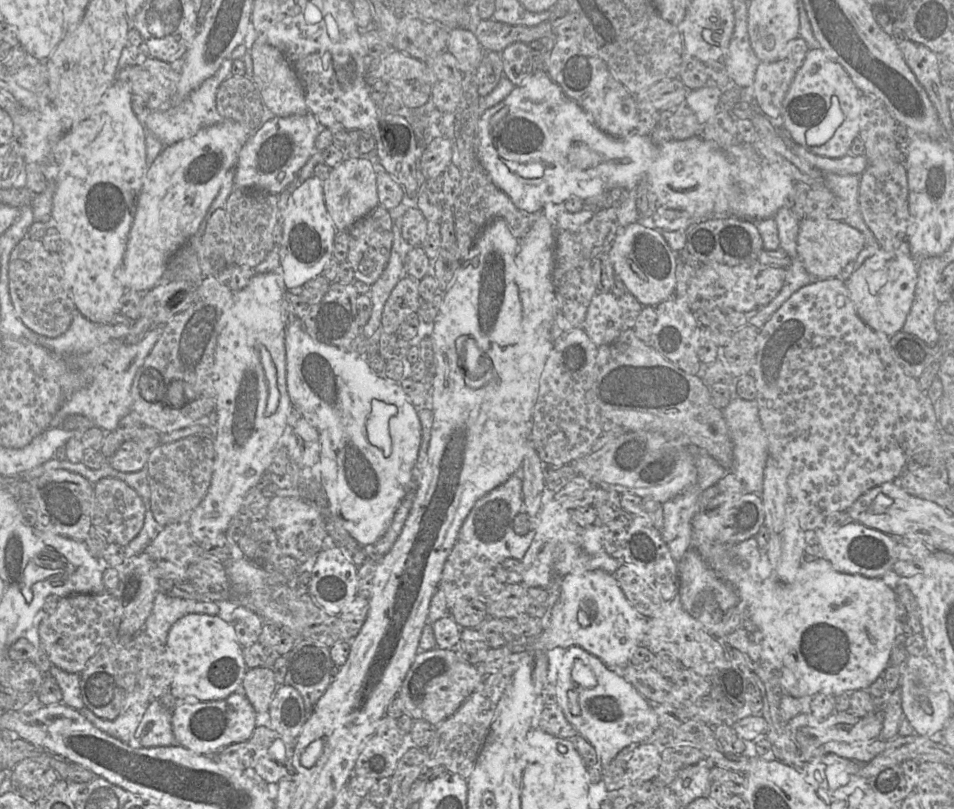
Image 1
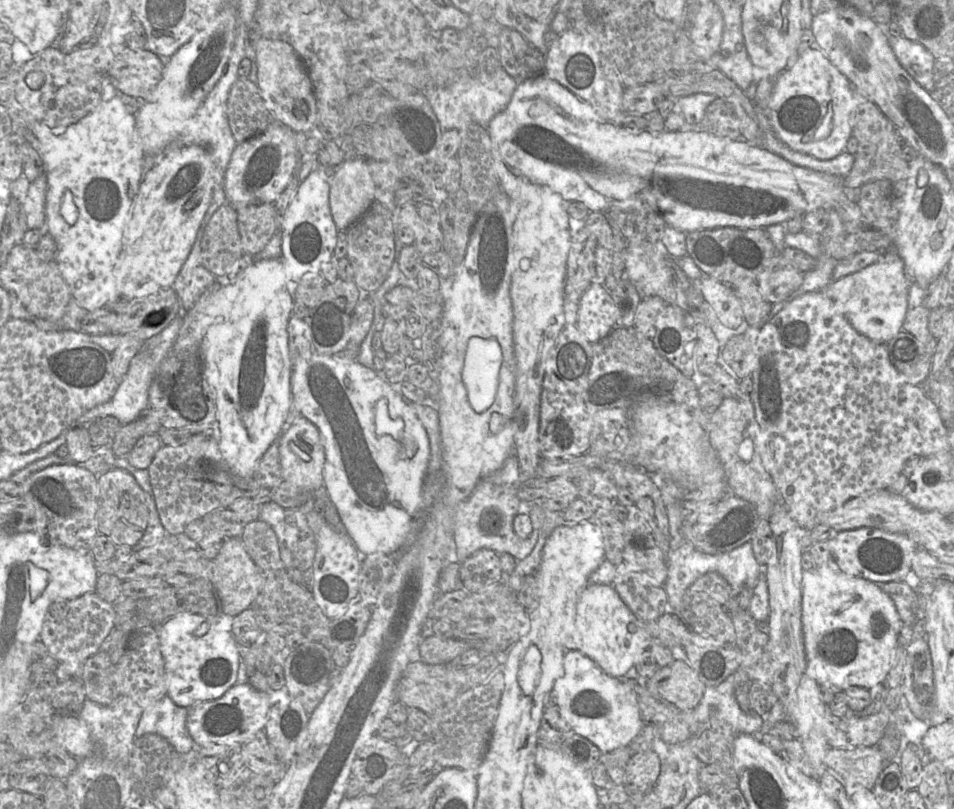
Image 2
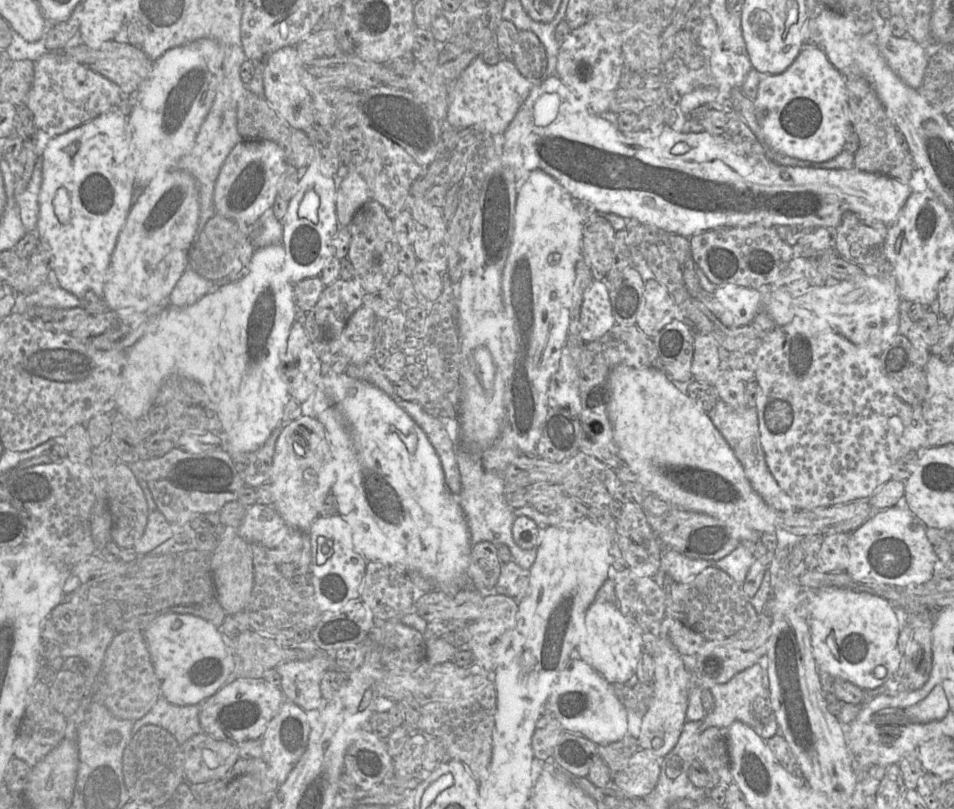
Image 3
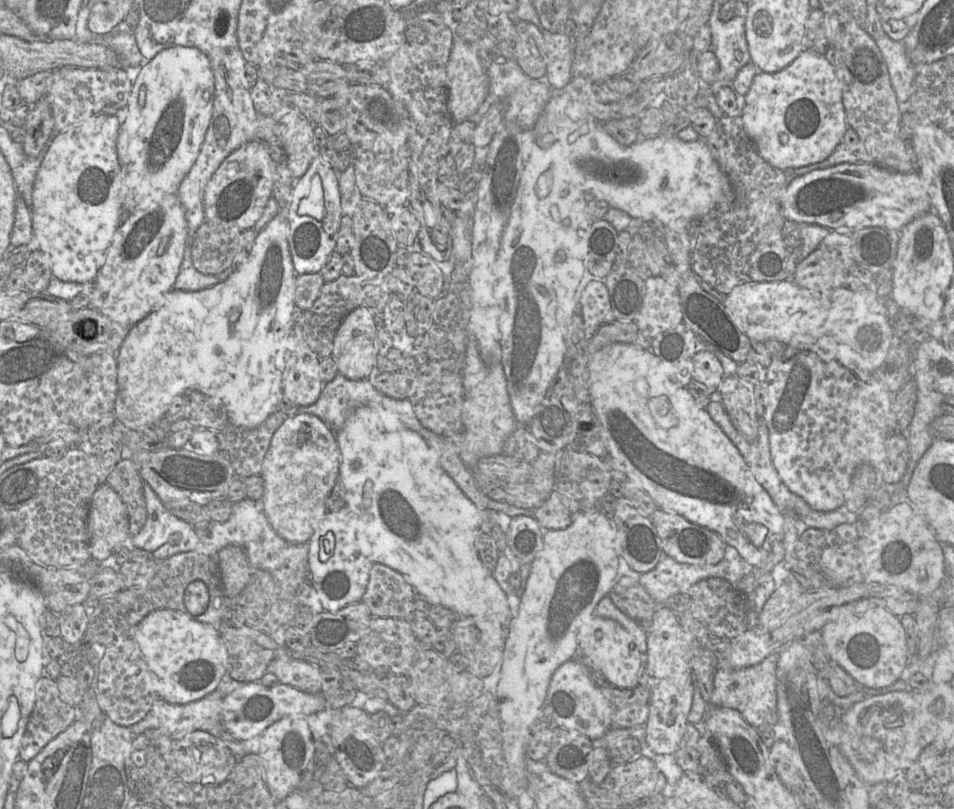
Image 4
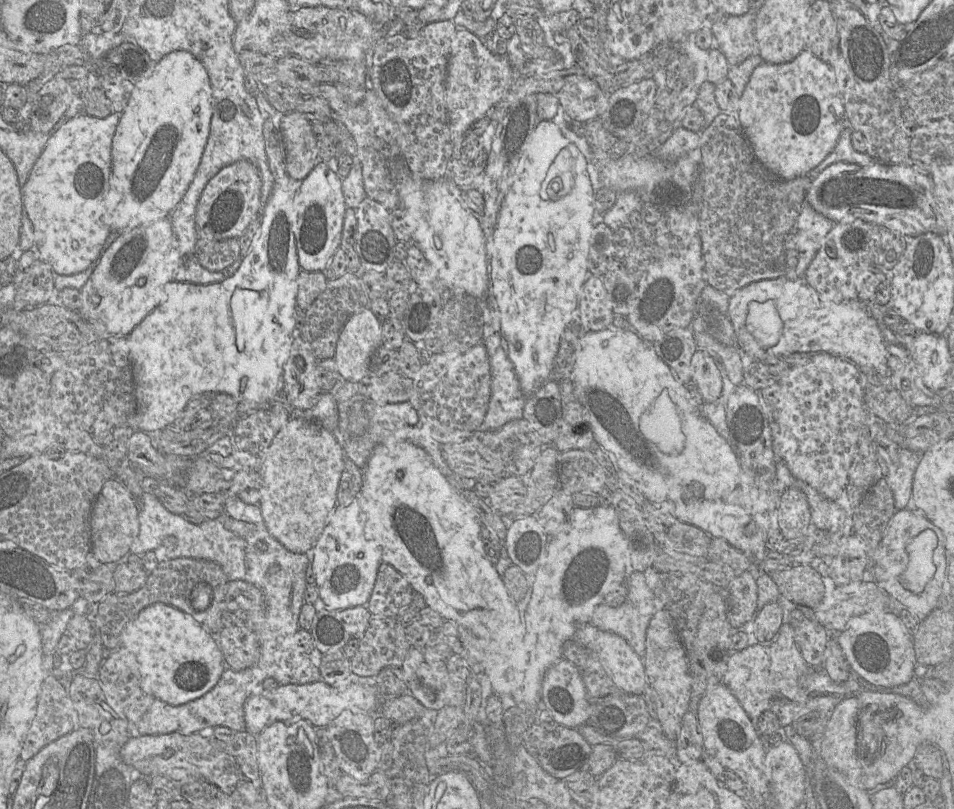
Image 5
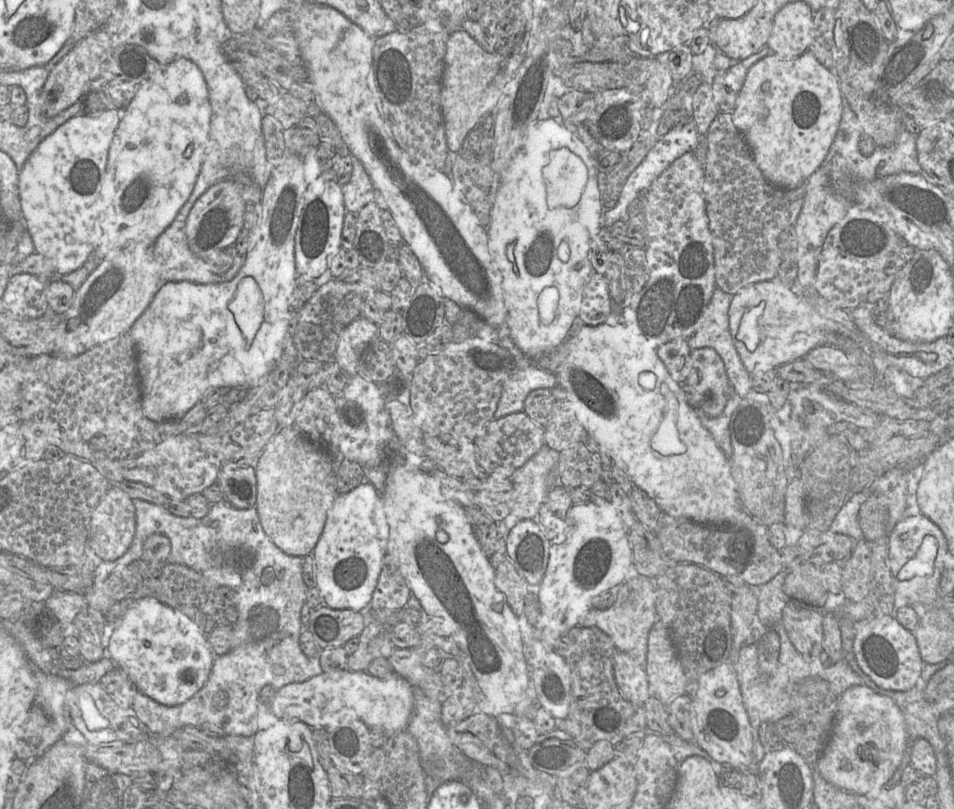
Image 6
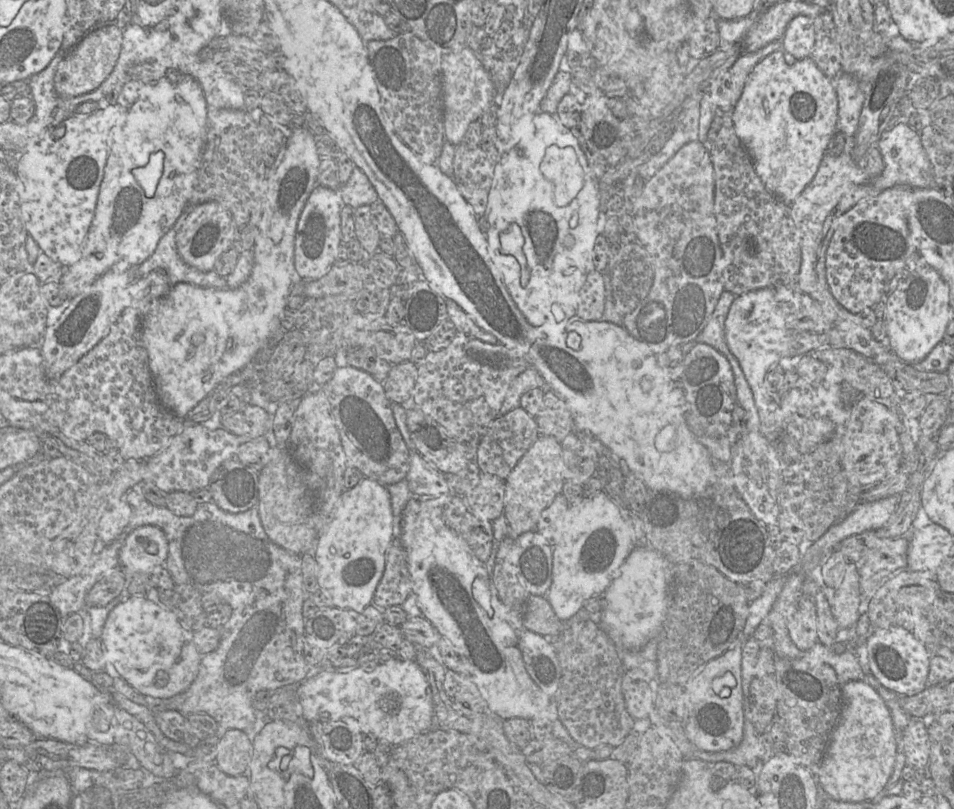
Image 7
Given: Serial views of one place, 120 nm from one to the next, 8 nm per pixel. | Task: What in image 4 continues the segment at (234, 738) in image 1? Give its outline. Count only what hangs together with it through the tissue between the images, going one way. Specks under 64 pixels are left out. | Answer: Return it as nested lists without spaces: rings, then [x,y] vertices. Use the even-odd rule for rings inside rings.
[[[258,682],[242,683],[224,697],[221,725],[240,740],[249,741],[260,737],[268,726],[288,715],[313,714],[328,707],[324,697],[319,694],[303,692],[292,686],[278,683],[266,686]]]

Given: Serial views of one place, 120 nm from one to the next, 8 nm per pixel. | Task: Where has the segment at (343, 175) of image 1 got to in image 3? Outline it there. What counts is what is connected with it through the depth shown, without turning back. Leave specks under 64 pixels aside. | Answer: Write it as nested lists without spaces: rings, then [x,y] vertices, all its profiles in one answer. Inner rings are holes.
[[[350,168],[337,187],[336,215],[339,226],[348,226],[358,209],[370,199],[365,180],[354,168]]]

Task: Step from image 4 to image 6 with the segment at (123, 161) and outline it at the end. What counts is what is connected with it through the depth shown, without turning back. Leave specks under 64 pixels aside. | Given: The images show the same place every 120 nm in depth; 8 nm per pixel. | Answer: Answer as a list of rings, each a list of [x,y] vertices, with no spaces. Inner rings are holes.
[[[178,60],[168,64],[163,64],[160,72],[155,74],[145,84],[137,86],[138,89],[134,99],[128,107],[123,109],[120,124],[113,129],[113,140],[110,140],[110,150],[106,160],[106,170],[104,172],[103,184],[101,184],[101,203],[103,204],[105,222],[97,245],[87,261],[105,261],[107,258],[115,255],[131,253],[140,248],[151,248],[160,235],[174,221],[179,210],[192,192],[206,154],[206,141],[210,125],[210,101],[203,75],[192,62]]]

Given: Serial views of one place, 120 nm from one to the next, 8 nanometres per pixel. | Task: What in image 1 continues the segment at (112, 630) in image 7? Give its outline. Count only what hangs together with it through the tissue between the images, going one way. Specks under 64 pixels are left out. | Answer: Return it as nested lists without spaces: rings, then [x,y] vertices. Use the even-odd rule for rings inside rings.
[[[189,613],[170,628],[166,647],[172,654],[175,674],[170,692],[178,701],[223,700],[237,692],[245,695],[242,683],[248,667],[231,623],[218,615]]]

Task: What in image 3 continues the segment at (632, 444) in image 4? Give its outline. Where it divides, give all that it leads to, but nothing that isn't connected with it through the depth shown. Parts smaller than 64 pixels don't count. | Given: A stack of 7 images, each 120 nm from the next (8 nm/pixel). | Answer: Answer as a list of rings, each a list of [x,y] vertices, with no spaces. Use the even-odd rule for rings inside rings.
[[[615,367],[609,376],[608,413],[613,426],[614,439],[624,462],[639,478],[648,493],[671,503],[678,509],[700,512],[724,523],[742,543],[753,545],[766,532],[783,529],[798,537],[812,534],[852,533],[873,513],[868,500],[857,500],[839,505],[779,512],[772,509],[757,494],[733,450],[714,426],[708,414],[684,392],[686,384],[675,384],[660,367],[635,369]]]

